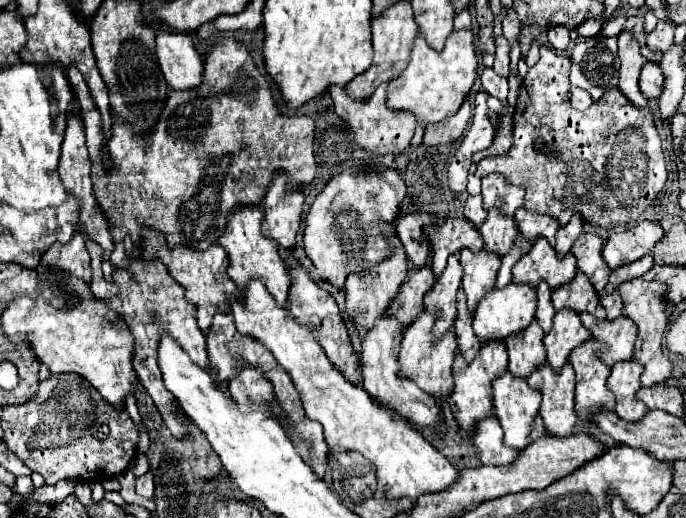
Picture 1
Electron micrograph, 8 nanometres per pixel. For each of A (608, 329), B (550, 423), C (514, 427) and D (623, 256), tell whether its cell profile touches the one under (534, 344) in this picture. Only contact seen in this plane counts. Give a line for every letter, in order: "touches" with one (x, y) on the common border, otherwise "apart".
A: apart
B: touches (536, 370)
C: touches (515, 376)
D: apart

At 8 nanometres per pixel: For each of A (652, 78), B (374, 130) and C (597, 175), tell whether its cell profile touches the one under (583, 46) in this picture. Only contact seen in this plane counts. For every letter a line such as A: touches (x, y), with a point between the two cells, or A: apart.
A: apart
B: apart
C: touches (569, 70)

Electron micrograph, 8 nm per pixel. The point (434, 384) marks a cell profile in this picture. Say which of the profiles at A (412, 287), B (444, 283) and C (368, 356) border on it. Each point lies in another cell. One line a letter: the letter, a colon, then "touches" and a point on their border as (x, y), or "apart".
A: touches (414, 319)
B: touches (433, 326)
C: touches (410, 379)

